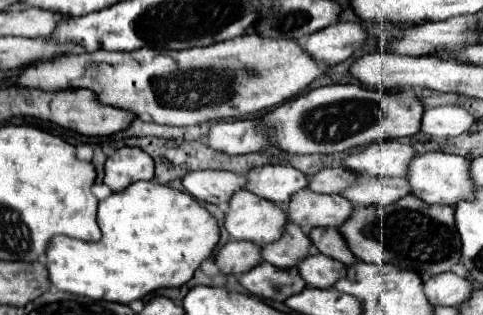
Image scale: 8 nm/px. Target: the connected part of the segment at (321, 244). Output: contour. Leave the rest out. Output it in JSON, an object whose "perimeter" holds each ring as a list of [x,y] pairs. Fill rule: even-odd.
{"perimeter":[[[313,228],[309,236],[313,238],[313,246],[319,252],[323,252],[339,262],[345,262],[347,266],[359,262],[359,258],[355,258],[355,254],[349,250],[339,228]]]}

